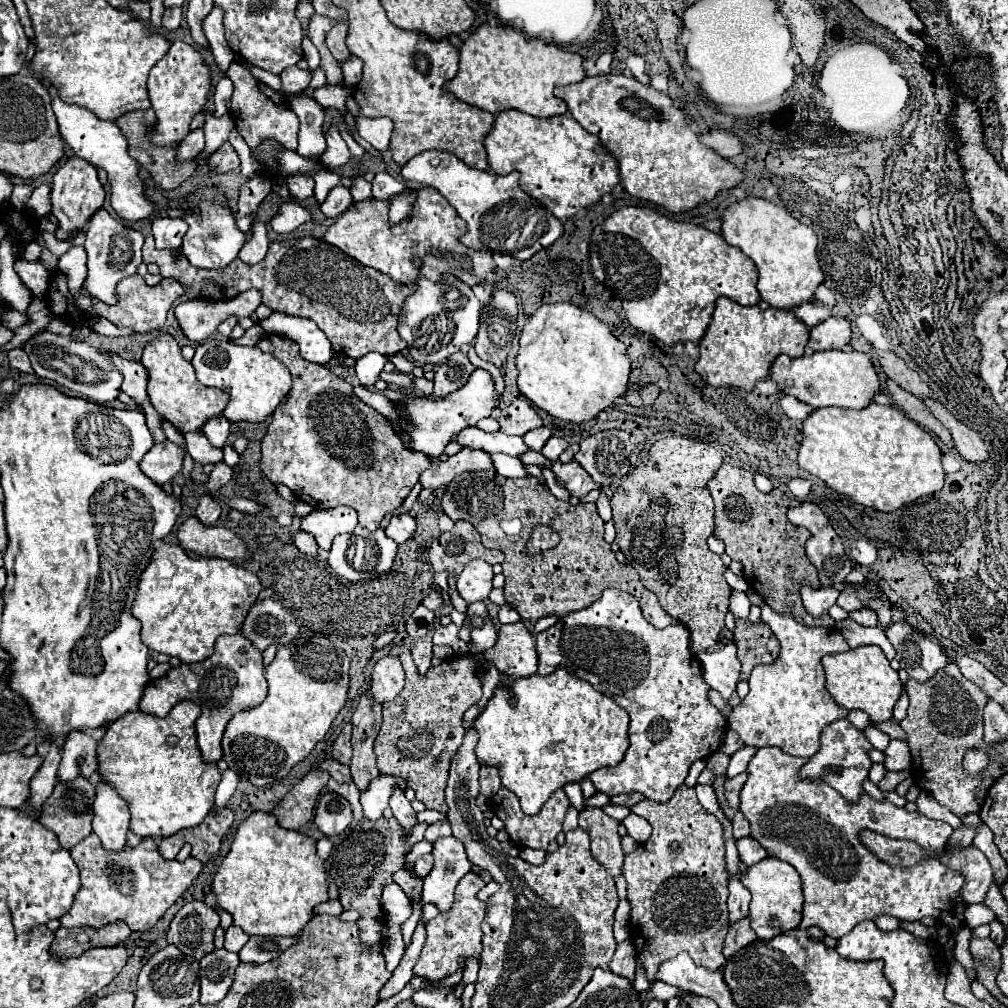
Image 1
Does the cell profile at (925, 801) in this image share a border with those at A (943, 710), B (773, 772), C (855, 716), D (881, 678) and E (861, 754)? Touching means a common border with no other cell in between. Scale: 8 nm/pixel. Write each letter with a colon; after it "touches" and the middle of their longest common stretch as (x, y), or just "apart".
A: touches (940, 804)
B: touches (934, 819)
C: apart
D: apart
E: apart

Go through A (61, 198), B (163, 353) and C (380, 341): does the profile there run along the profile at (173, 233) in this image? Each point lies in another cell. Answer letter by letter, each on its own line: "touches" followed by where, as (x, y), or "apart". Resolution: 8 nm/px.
A: apart
B: apart
C: touches (162, 249)

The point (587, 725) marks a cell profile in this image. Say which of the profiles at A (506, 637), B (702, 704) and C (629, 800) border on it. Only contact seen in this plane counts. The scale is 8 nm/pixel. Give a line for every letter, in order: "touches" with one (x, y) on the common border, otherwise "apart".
A: touches (521, 676)
B: touches (604, 695)
C: apart

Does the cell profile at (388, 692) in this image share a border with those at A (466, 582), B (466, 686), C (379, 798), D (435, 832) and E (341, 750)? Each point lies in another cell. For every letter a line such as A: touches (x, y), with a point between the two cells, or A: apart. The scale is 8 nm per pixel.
A: apart
B: touches (404, 679)
C: apart
D: apart
E: apart

